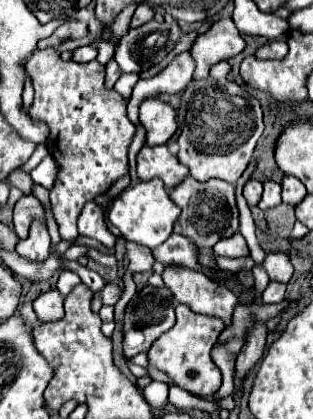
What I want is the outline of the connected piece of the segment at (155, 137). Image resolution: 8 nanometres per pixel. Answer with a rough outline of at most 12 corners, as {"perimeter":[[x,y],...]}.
{"perimeter":[[145,99],[139,121],[147,145],[165,145],[177,131],[175,109]]}

